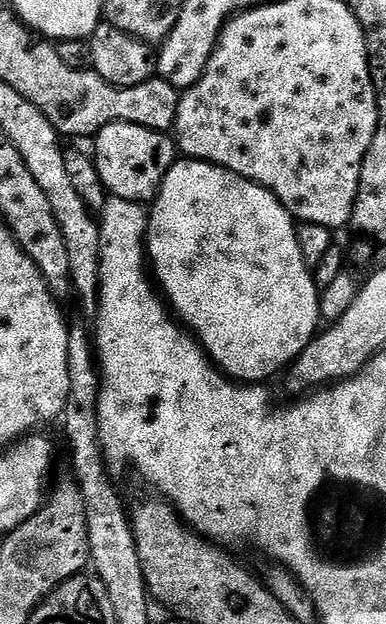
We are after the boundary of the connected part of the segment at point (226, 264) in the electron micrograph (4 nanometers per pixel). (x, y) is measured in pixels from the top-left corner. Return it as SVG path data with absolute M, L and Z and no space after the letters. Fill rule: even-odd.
M191 159L177 160L171 171L164 177L156 200L151 202L148 214L148 235L146 238L146 257L150 262L151 272L158 282L158 289L166 298L171 312L190 330L193 337L200 342L204 352L212 358L213 365L225 377L237 383L264 383L267 377L276 372L287 370L292 362L300 356L304 348L317 336L316 324L320 321L320 297L313 274L307 263L302 259L302 251L296 238L297 222L292 214L284 210L284 205L268 189L255 185L229 169L211 165L209 161L193 161Z

